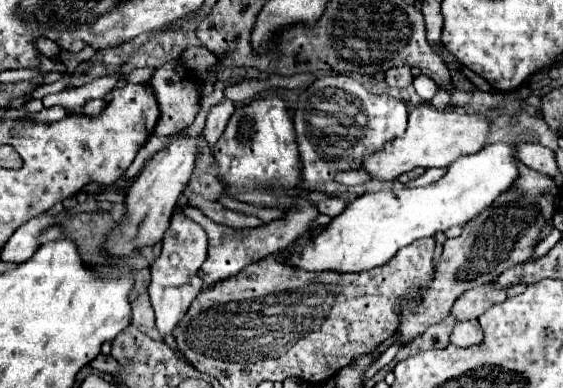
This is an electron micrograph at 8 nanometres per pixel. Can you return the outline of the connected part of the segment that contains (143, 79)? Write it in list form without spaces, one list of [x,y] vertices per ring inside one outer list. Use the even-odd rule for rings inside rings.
[[[139,67],[139,69],[133,69],[127,75],[119,73],[119,77],[125,79],[125,81],[129,81],[129,83],[149,83],[151,77],[153,77],[153,73],[155,73],[153,67]]]

